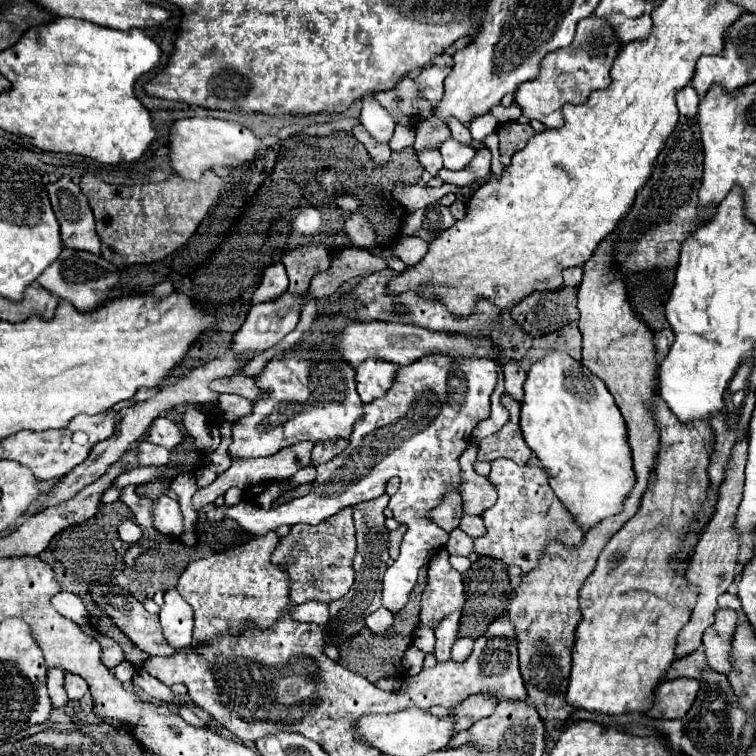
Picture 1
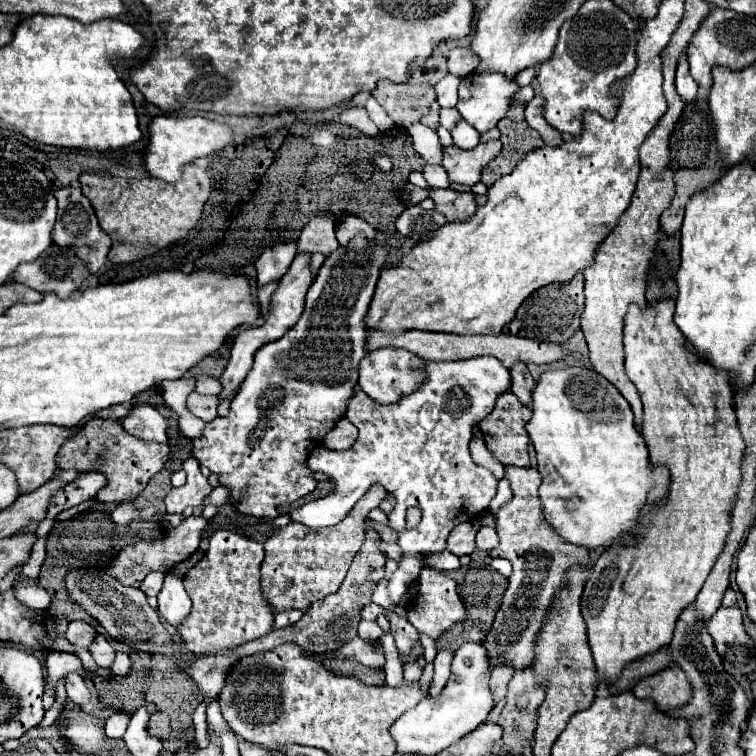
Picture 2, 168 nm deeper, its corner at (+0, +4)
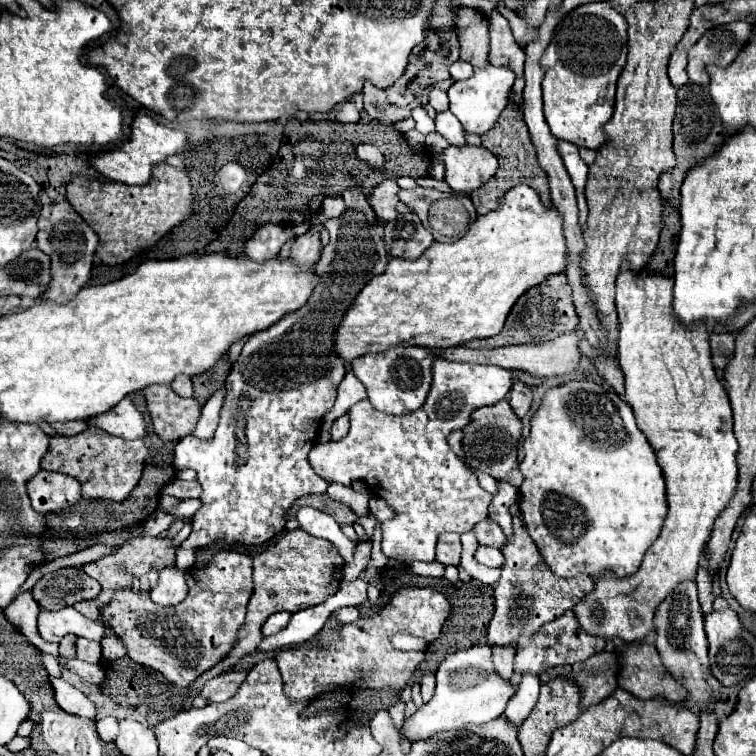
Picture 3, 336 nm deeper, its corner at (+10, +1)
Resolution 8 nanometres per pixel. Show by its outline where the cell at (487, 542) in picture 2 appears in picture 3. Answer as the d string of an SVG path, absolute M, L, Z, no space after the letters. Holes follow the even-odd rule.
M479 546L475 552L475 560L485 566L501 566L503 554L501 554L501 550L497 550L493 546Z

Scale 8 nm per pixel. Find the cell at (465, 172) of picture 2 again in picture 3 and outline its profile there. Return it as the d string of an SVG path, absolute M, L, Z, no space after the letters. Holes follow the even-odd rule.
M449 146L445 150L431 154L433 162L443 162L445 166L445 182L457 190L471 194L481 188L497 170L497 156L487 148L479 146Z

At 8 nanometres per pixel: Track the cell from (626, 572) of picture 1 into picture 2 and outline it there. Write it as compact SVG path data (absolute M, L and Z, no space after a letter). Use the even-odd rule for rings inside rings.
M663 299L657 305L647 305L645 309L639 309L637 305L631 305L627 315L625 315L625 369L629 379L635 383L635 387L639 389L641 401L643 401L643 437L647 441L649 447L649 455L651 455L651 463L653 467L665 465L671 471L671 487L669 487L669 495L667 495L667 503L661 509L653 509L647 507L643 511L641 517L641 531L645 533L643 537L639 537L637 543L631 545L613 545L607 551L603 551L599 555L599 559L595 561L585 587L583 587L583 597L581 597L581 613L587 625L587 637L589 637L589 647L593 651L595 657L595 665L597 665L597 675L599 681L607 681L607 679L617 679L621 669L629 663L635 661L647 653L653 653L661 647L667 647L671 643L673 637L673 629L675 629L675 621L681 615L681 611L695 601L699 589L703 587L711 565L715 563L715 559L719 557L721 549L723 549L723 541L727 537L727 533L731 531L731 505L735 503L735 493L739 491L739 481L741 481L741 459L745 453L745 445L743 445L743 437L739 433L737 427L737 417L735 417L735 403L733 403L733 389L731 383L727 381L727 373L719 373L717 369L711 369L711 365L707 365L707 361L699 359L697 355L693 355L691 351L685 349L685 337L683 333L679 333L679 327L673 321L673 311L675 311L675 301L673 299Z

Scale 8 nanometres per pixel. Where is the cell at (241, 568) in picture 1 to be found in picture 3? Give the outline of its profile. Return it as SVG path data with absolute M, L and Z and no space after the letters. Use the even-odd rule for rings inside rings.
M219 550L213 554L213 558L205 566L189 568L185 572L185 580L189 586L189 594L181 604L173 608L157 608L149 600L149 596L141 592L137 594L131 588L119 588L117 596L107 606L101 608L105 624L113 626L117 636L121 636L129 652L129 658L143 666L155 668L169 682L181 688L189 686L199 674L219 664L233 650L237 642L237 632L245 622L247 602L251 598L251 558L233 550Z

